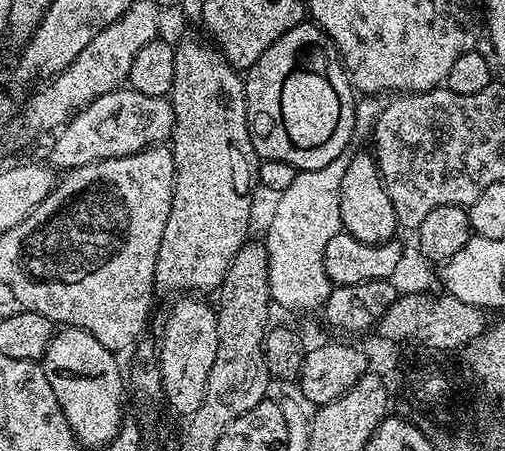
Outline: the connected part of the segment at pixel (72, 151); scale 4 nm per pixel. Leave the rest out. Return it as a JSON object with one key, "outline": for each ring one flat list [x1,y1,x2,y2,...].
{"outline":[[131,88,111,90,76,111,55,135,47,161,57,171,76,170,98,158,134,156,152,146,167,143,174,128,174,108,168,98,144,96]]}

